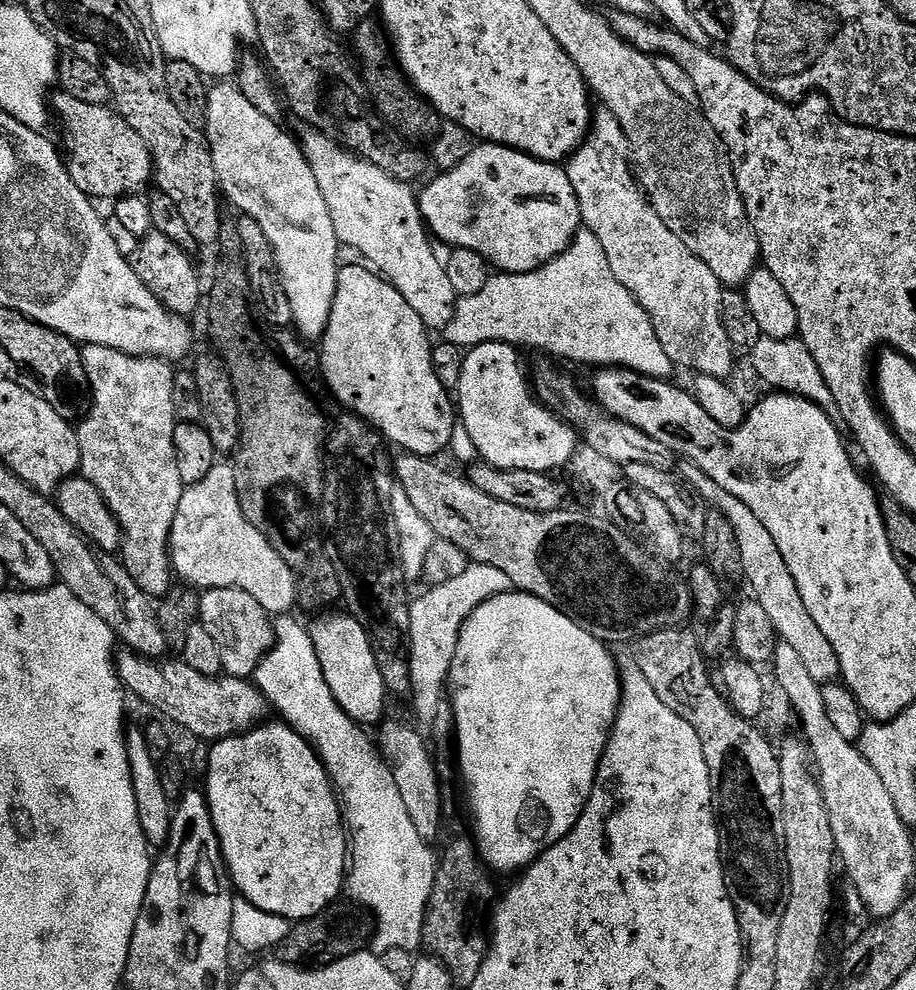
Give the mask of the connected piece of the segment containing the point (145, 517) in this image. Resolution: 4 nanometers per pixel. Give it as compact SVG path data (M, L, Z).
M97 344L83 345L80 357L82 358L82 366L86 366L86 378L88 379L91 396L90 407L86 415L75 425L78 450L80 451L79 475L91 482L98 490L98 494L102 494L106 506L110 506L114 518L120 523L122 539L119 555L122 557L124 569L130 574L130 578L134 578L134 582L144 591L145 596L163 598L173 591L172 580L174 581L174 573L172 570L172 556L168 553L168 539L174 526L174 514L178 514L178 502L182 502L182 494L186 487L178 472L179 458L174 444L174 432L178 423L174 414L174 378L176 372L173 365L167 360L158 360L155 356L131 356L125 352L119 352L113 348L98 346Z

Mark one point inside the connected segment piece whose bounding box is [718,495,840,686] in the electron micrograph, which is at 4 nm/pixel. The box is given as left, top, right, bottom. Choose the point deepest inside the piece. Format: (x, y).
(764, 567)

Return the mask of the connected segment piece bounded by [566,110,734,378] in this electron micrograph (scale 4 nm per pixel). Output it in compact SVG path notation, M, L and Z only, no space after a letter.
M600 110L593 115L592 127L584 138L583 144L568 157L566 171L570 178L570 186L574 186L574 194L578 198L580 219L583 227L602 242L602 250L606 250L606 258L610 258L610 270L614 270L614 278L634 294L636 301L650 314L654 330L658 334L658 342L662 342L662 350L672 360L677 369L689 368L692 374L702 376L731 377L732 356L734 349L726 334L726 326L722 326L722 310L720 309L720 280L684 245L682 238L658 218L654 206L644 195L644 189L636 182L632 153L628 147L628 139L613 112Z

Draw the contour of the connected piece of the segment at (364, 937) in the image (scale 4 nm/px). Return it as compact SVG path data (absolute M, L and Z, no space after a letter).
M337 903L319 916L293 923L286 938L282 938L282 942L276 945L275 959L297 966L327 966L365 951L366 946L372 943L374 917L371 912L359 906L344 903Z

